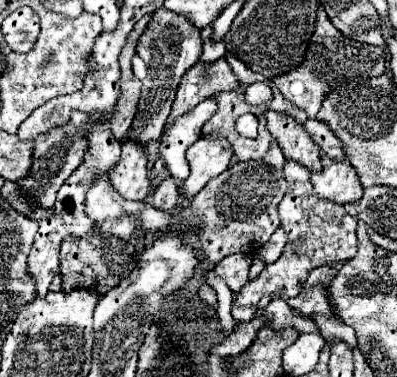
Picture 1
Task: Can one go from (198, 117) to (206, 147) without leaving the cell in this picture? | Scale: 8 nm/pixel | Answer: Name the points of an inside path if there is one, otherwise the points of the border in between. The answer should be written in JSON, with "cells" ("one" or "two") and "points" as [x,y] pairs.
{"cells":"two","points":[[179,183],[182,183],[189,176],[189,162],[186,158],[186,152],[194,142],[197,142],[202,137]]}

